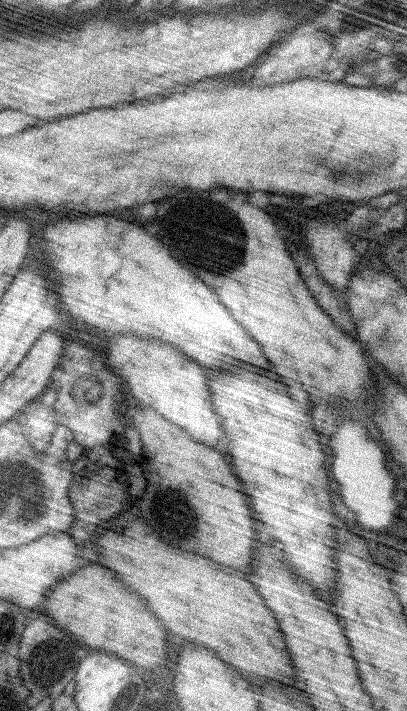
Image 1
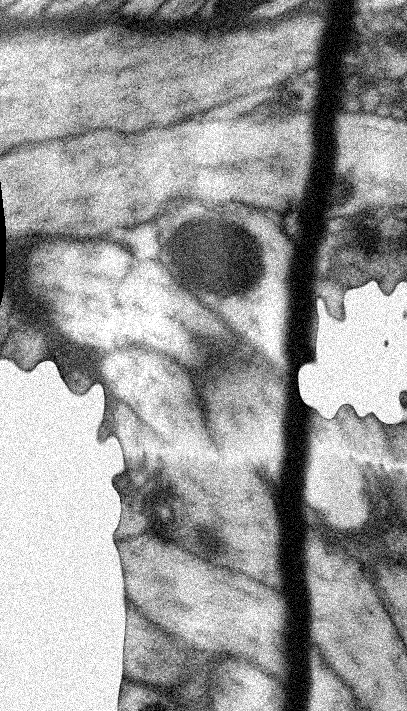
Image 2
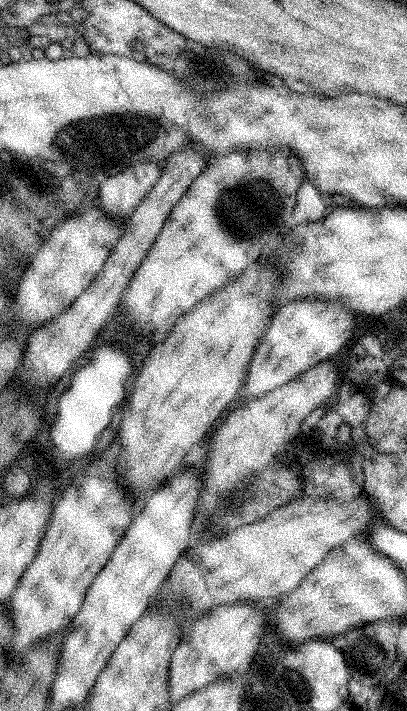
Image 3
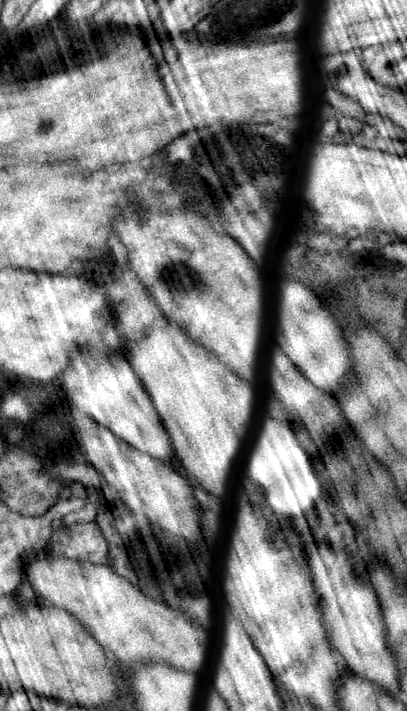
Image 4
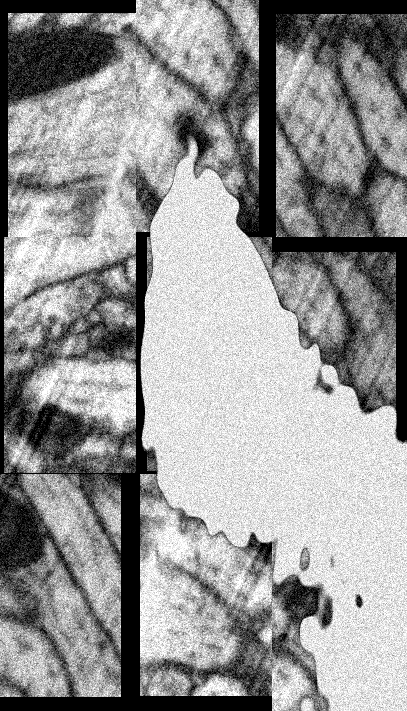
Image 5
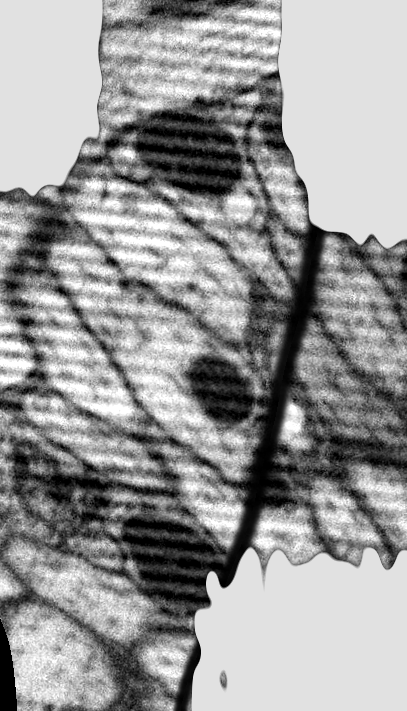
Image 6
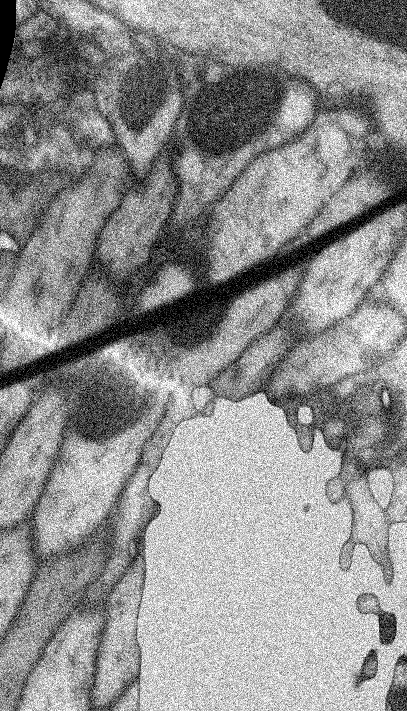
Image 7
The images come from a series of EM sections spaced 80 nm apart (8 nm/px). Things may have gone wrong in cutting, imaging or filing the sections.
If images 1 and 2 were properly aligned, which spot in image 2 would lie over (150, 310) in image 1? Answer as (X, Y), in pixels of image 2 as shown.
(152, 334)

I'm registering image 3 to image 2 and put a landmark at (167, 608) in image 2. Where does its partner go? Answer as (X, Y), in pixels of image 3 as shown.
(283, 570)

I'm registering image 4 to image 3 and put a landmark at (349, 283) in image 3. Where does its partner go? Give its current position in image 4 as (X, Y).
(77, 351)

